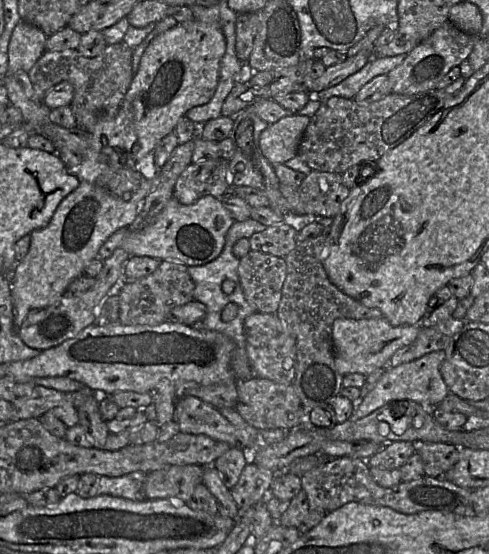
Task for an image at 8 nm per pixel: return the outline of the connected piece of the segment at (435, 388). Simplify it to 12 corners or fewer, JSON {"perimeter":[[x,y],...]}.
{"perimeter":[[444,351],[387,367],[350,420],[414,401],[431,414],[450,393]]}

